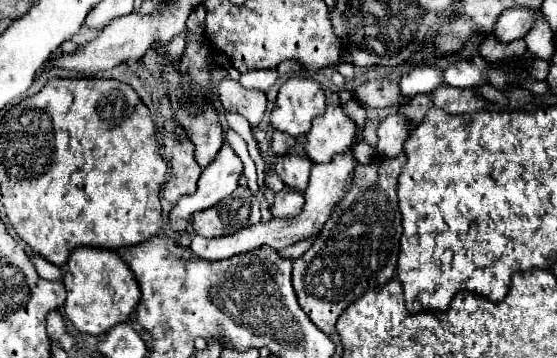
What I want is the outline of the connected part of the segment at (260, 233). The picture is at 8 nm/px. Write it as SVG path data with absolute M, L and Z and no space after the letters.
M352 149L346 151L344 155L336 155L336 159L332 159L332 163L314 165L312 175L310 175L310 185L304 193L306 205L304 205L300 215L290 217L290 219L272 219L270 223L256 223L252 227L238 231L236 235L228 235L228 237L220 237L220 239L208 239L208 237L196 235L192 239L192 245L190 245L192 253L198 255L200 259L206 259L206 261L220 261L220 259L228 259L228 257L234 257L234 255L240 255L240 253L256 251L264 245L268 245L272 249L284 249L284 247L294 245L302 239L318 235L322 231L324 223L330 219L332 207L336 207L336 203L340 203L340 197L346 195L348 187L352 187L354 167L356 167L356 159L354 159Z

